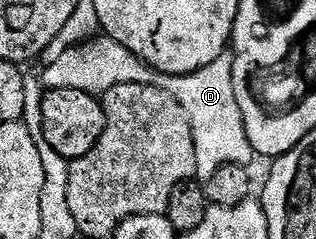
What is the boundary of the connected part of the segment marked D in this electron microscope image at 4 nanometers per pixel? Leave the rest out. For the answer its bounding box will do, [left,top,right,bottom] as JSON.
[42,35,257,183]

